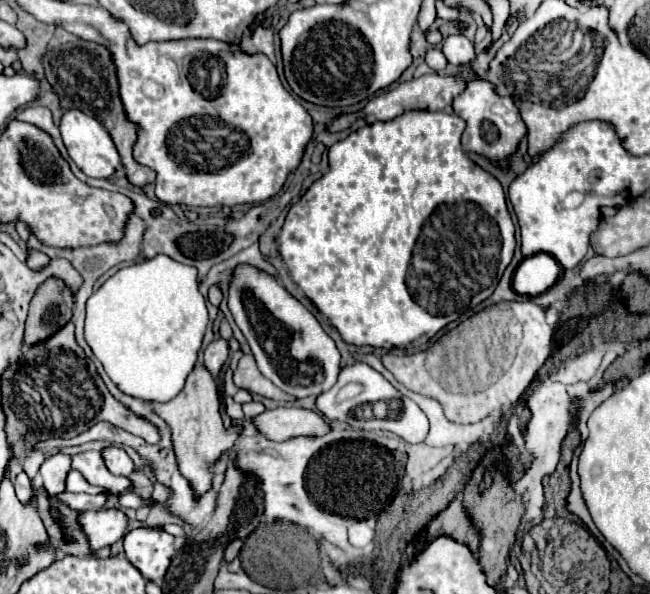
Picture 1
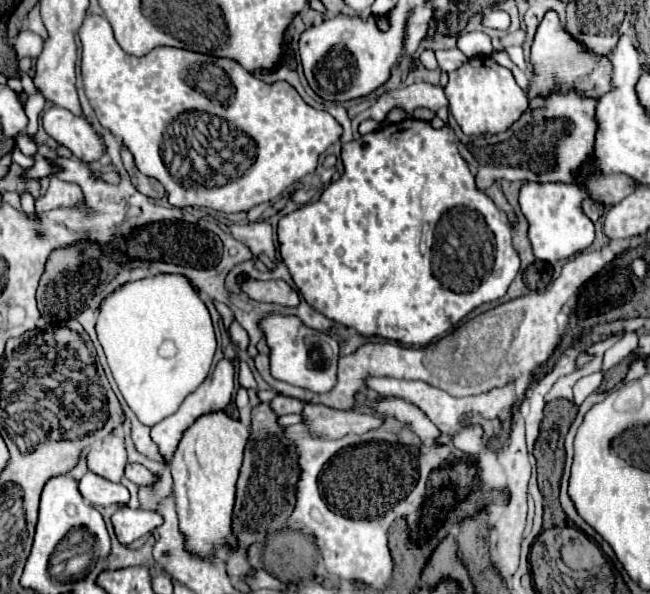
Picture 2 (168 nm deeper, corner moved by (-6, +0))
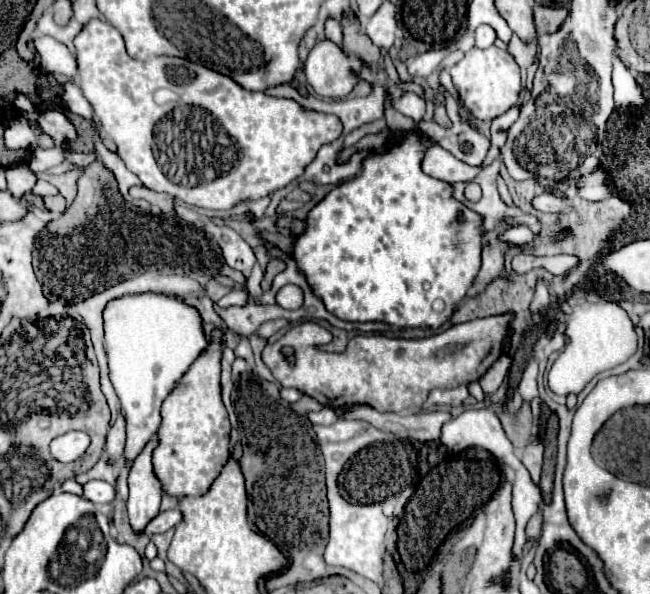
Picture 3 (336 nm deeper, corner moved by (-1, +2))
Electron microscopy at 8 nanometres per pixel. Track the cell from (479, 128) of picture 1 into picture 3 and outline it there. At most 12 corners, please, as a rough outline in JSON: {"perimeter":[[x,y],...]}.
{"perimeter":[[495,45],[451,67],[465,109],[477,119],[509,111],[521,69]]}

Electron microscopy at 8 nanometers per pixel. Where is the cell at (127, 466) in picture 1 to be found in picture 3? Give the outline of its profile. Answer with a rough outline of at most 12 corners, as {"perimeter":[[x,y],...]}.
{"perimeter":[[155,441],[129,469],[127,515],[135,533],[157,517],[161,483]]}

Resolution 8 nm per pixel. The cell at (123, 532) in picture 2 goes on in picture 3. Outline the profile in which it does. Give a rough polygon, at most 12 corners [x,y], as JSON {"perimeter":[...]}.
{"perimeter":[[181,509],[159,513],[145,529],[147,535],[165,533],[183,519]]}

